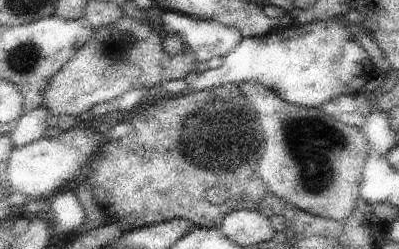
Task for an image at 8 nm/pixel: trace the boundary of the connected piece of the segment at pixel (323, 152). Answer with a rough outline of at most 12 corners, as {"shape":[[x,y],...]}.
{"shape":[[239,87],[265,145],[257,171],[301,211],[349,219],[370,145],[362,129]]}

